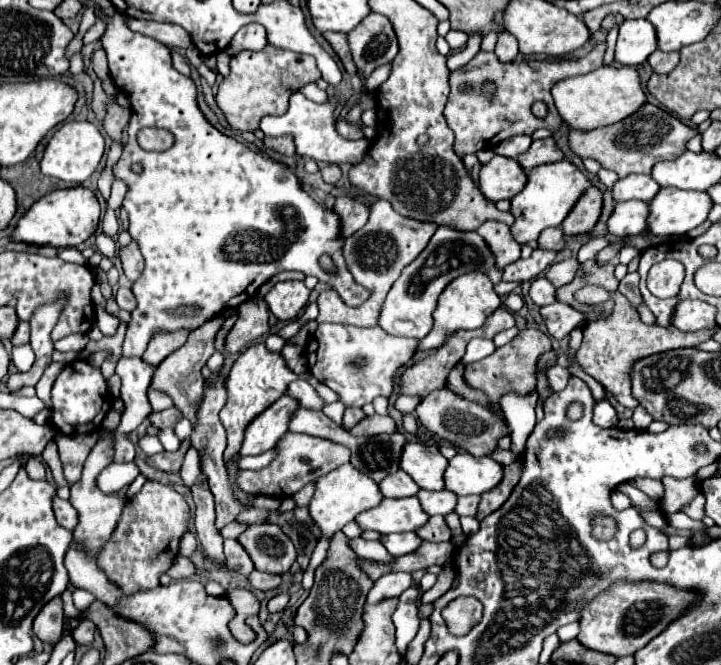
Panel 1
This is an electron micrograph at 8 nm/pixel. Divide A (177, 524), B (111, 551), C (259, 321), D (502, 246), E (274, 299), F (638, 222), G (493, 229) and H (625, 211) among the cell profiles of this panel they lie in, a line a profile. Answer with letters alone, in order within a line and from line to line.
A B
C
D G
E
F H

